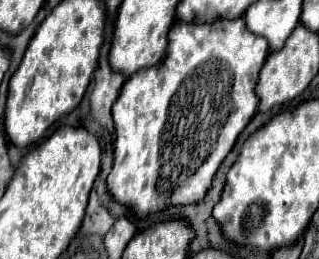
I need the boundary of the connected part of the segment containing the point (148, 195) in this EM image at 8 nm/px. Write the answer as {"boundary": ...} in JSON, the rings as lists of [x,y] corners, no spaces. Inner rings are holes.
{"boundary":[[[245,20],[217,24],[185,24],[175,22],[169,30],[169,46],[165,58],[153,68],[143,68],[127,78],[117,104],[113,104],[115,120],[115,162],[107,178],[111,196],[131,206],[137,216],[151,216],[167,206],[185,206],[199,202],[211,186],[211,180],[231,152],[237,136],[257,114],[259,98],[255,86],[259,70],[269,54],[269,44],[261,36],[253,36],[245,28]]]}

